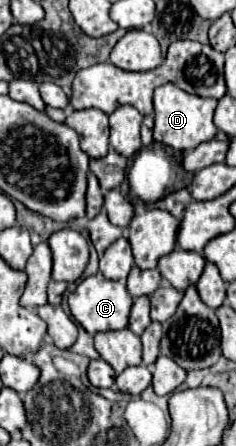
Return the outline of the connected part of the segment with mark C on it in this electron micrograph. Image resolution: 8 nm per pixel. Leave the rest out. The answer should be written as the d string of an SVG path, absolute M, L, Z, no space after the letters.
M96 273L92 277L86 277L70 295L68 305L72 317L90 333L96 335L100 331L116 331L124 329L128 325L128 313L132 309L132 297L126 291L126 285L120 281L110 281L102 277L102 273Z

